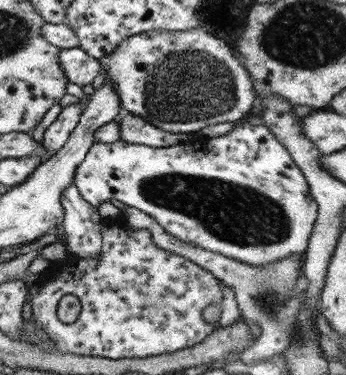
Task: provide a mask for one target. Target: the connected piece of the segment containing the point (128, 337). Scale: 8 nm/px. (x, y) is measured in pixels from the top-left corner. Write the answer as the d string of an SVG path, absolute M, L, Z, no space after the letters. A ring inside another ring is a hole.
M117 217L103 221L101 219L101 248L99 250L99 258L78 258L77 256L69 254L69 264L65 267L61 267L56 262L50 262L48 267L43 270L39 276L41 286L39 286L39 292L33 294L32 298L29 298L31 302L27 302L30 305L30 314L33 320L39 324L40 328L46 332L48 338L56 344L56 351L61 354L71 354L75 356L91 356L97 358L107 359L139 359L147 358L151 356L165 355L170 352L175 352L181 349L192 347L193 345L203 341L203 339L211 334L217 325L218 321L213 323L206 323L201 316L202 309L208 304L212 304L217 308L220 308L222 301L222 291L218 285L217 279L203 268L193 264L190 260L183 258L183 256L177 256L177 254L171 254L171 252L165 252L161 248L157 248L151 240L151 234L147 229L135 229L131 228L127 222ZM64 294L73 294L80 302L80 312L76 320L70 324L61 323L55 315L55 309L57 302Z

